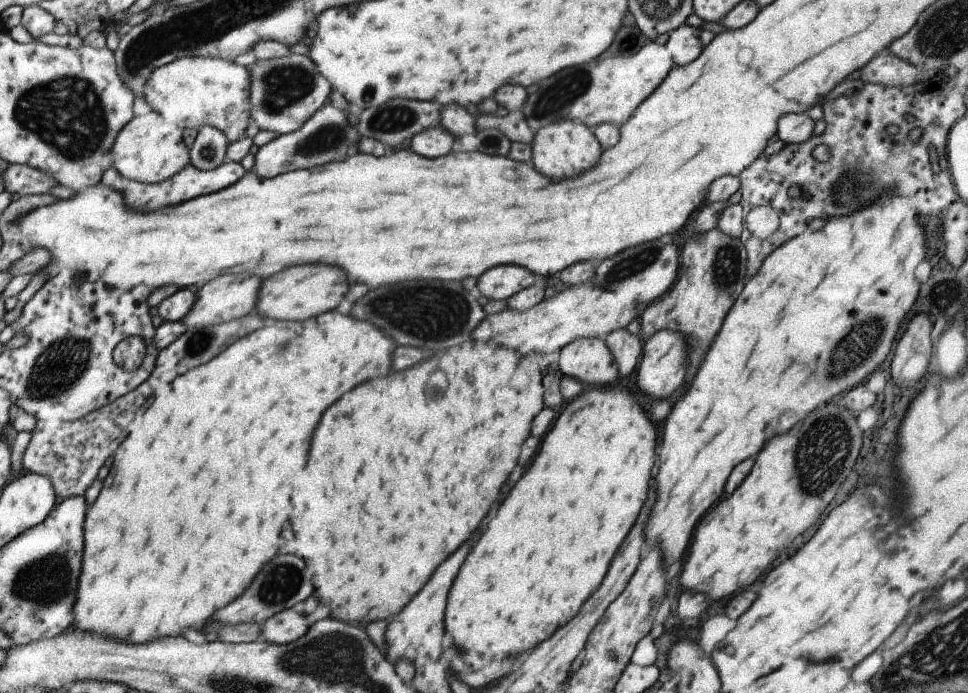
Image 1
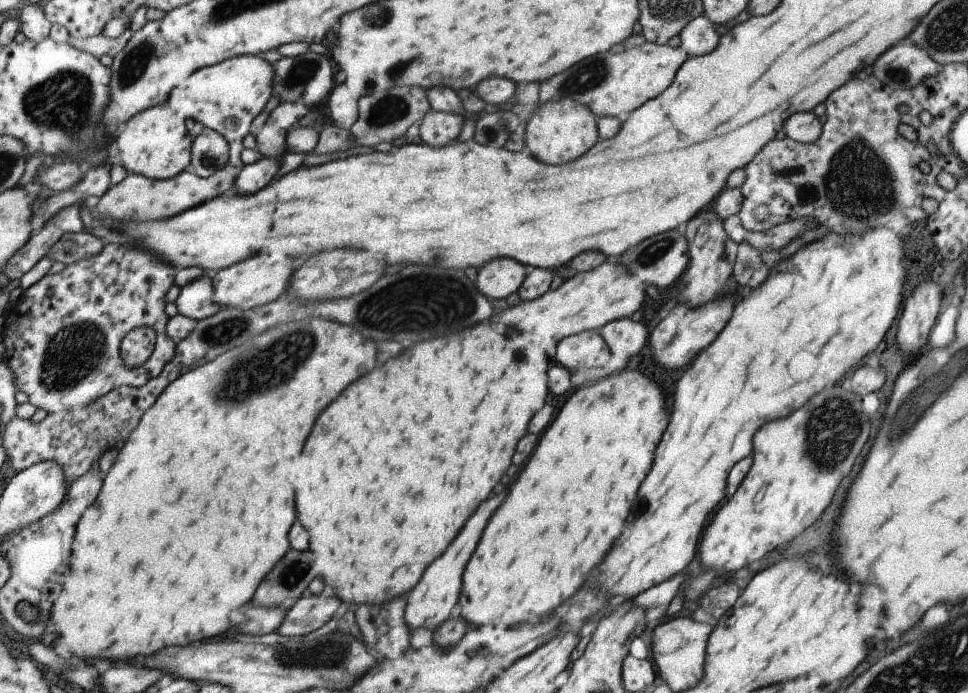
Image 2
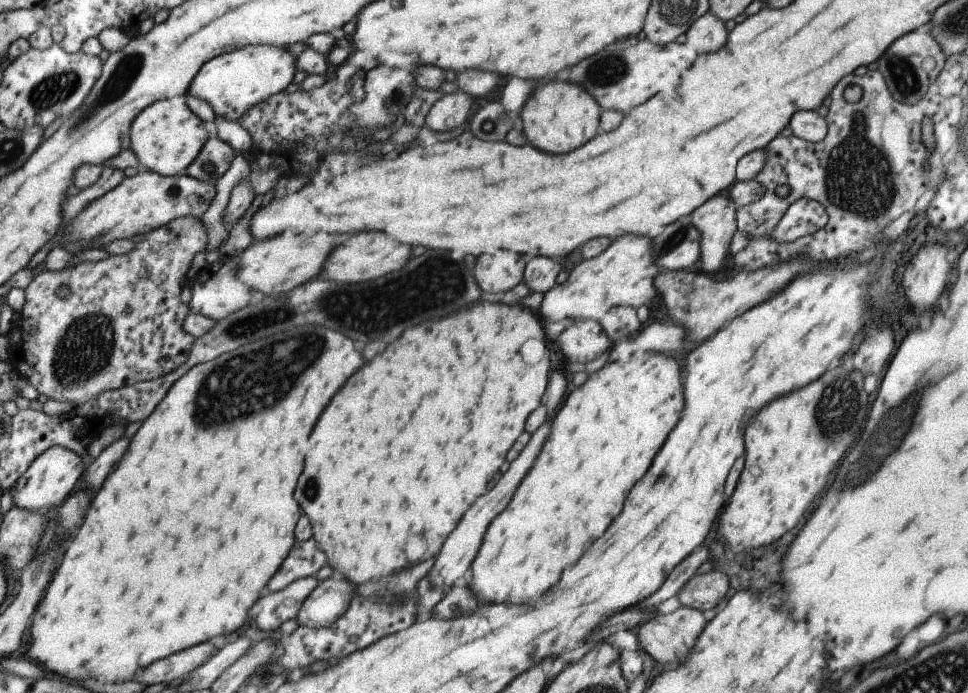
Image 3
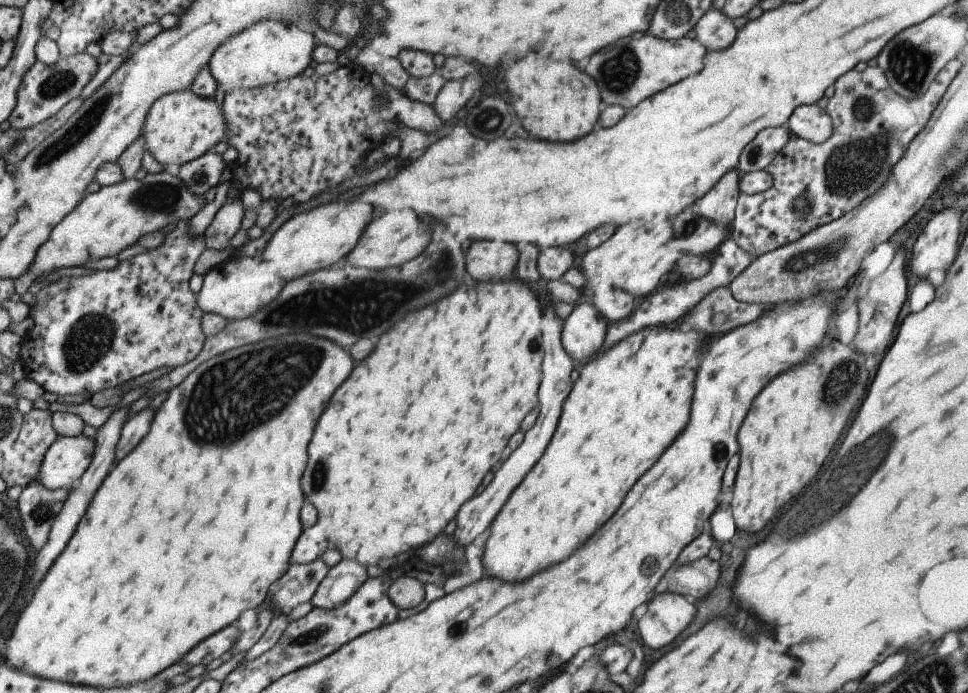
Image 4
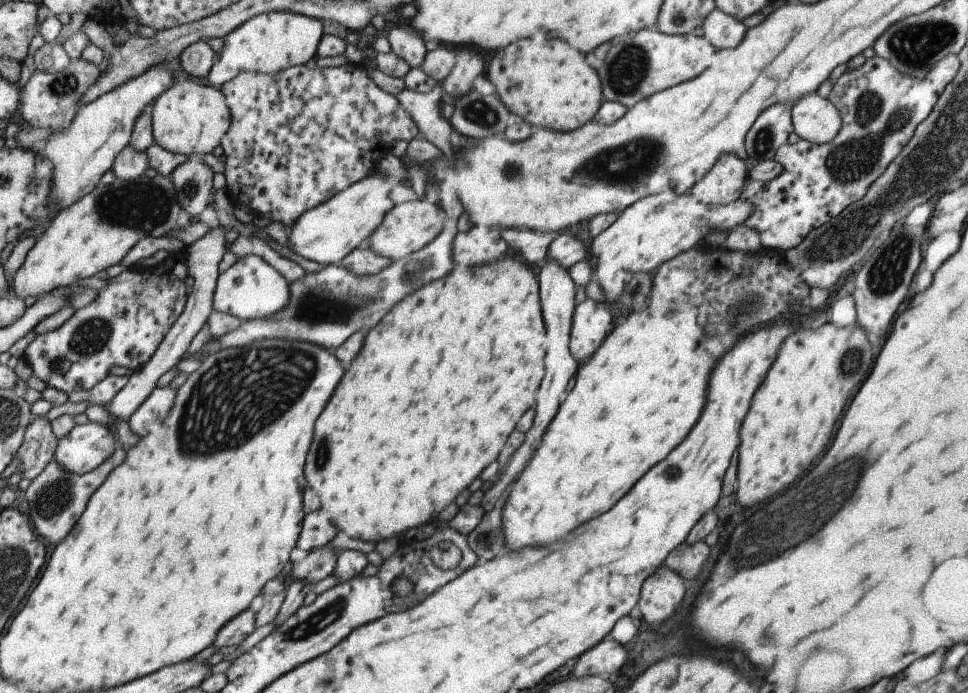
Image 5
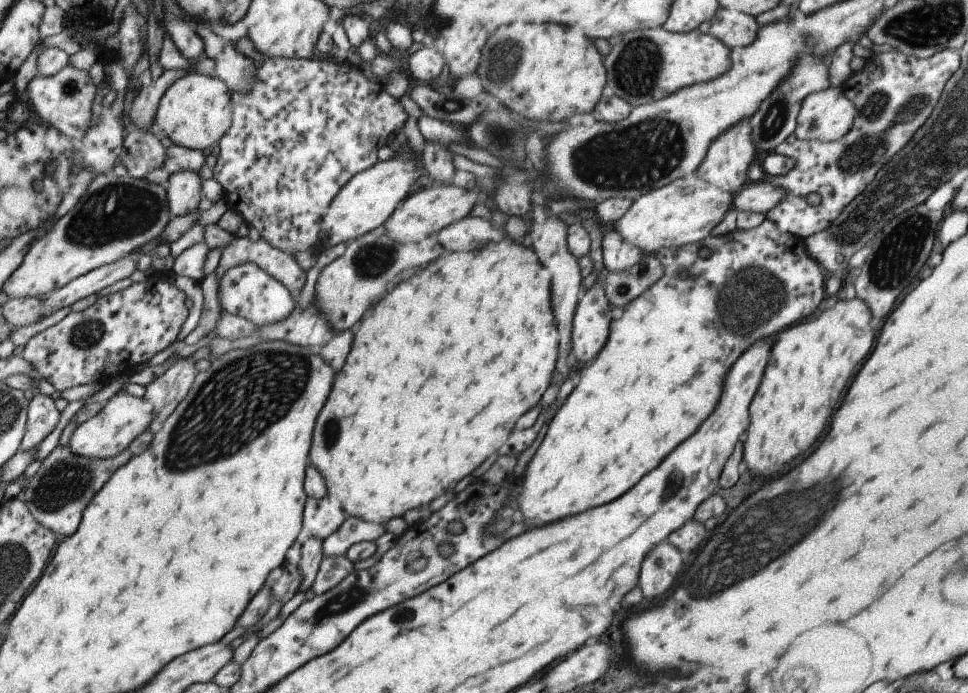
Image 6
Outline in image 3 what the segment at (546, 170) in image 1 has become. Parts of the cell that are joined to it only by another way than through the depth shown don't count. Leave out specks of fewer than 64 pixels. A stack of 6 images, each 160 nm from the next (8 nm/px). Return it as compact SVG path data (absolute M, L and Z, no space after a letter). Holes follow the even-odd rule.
M559 80L537 82L537 84L541 86L535 86L531 90L527 102L523 104L522 112L519 112L523 134L529 144L549 154L565 154L595 136L599 106L583 88Z

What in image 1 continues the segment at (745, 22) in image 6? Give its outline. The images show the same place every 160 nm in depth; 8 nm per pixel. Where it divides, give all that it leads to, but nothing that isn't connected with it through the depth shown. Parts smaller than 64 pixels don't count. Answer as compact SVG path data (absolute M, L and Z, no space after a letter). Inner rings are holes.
M681 25L671 31L664 47L668 50L670 58L677 64L691 62L701 52L701 41L699 41L699 28L690 25Z

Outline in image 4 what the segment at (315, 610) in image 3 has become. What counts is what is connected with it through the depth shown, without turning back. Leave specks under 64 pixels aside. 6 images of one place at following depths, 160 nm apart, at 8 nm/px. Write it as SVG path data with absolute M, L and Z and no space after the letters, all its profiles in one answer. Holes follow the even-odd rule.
M343 557L328 568L325 578L317 585L310 603L313 607L330 609L345 602L367 578L365 566Z

